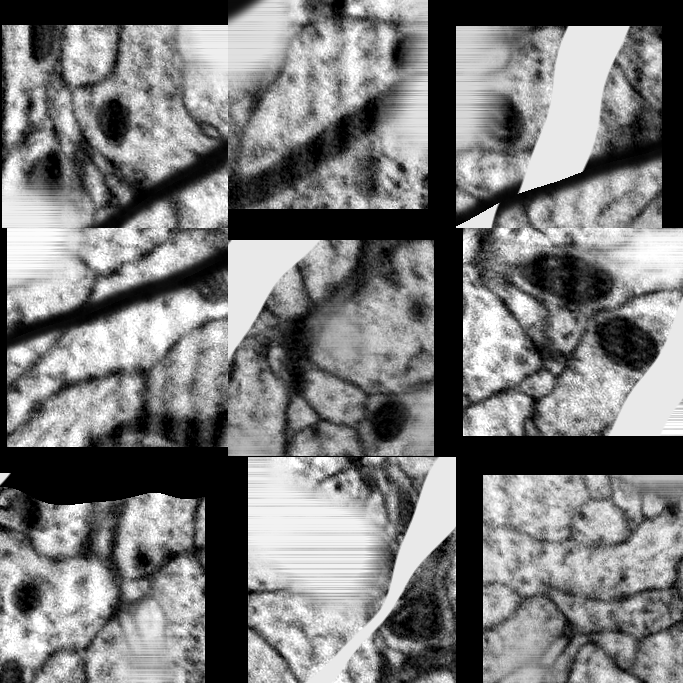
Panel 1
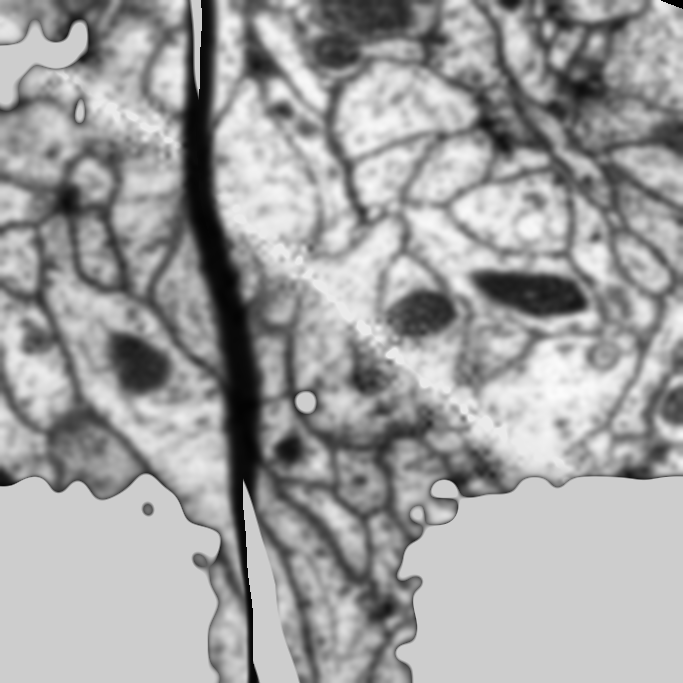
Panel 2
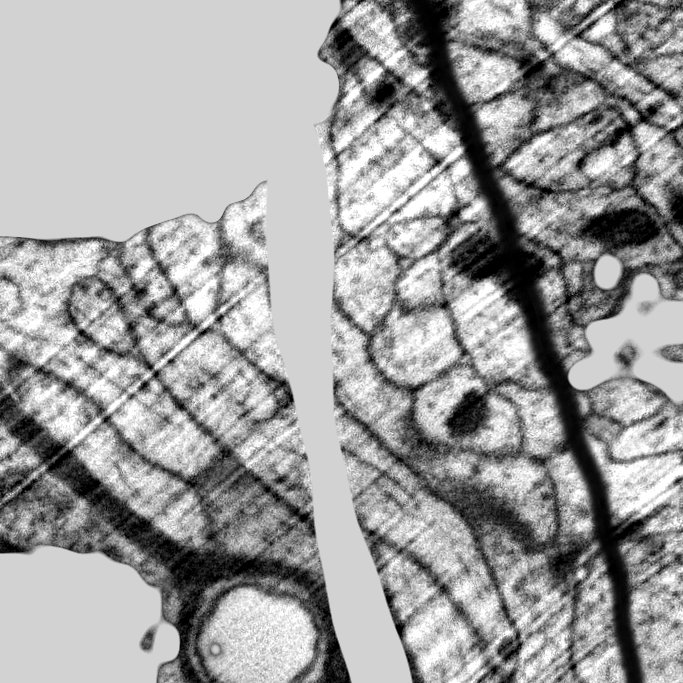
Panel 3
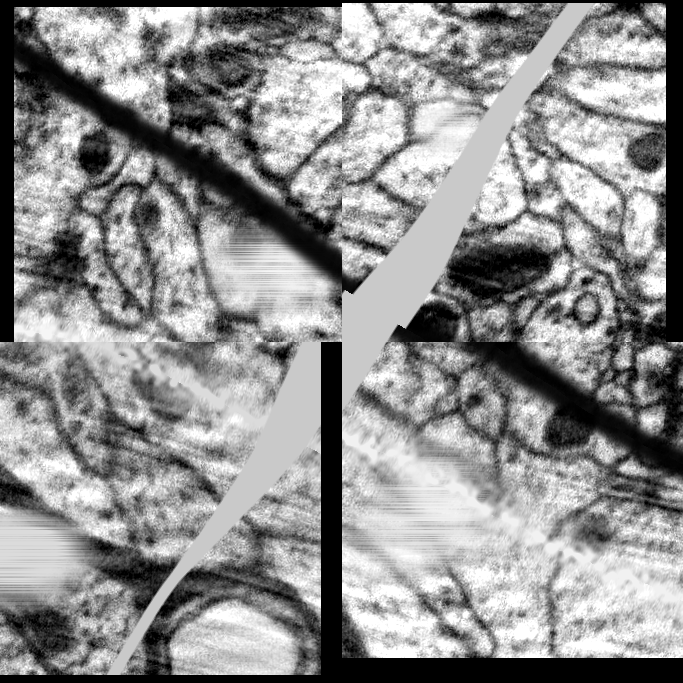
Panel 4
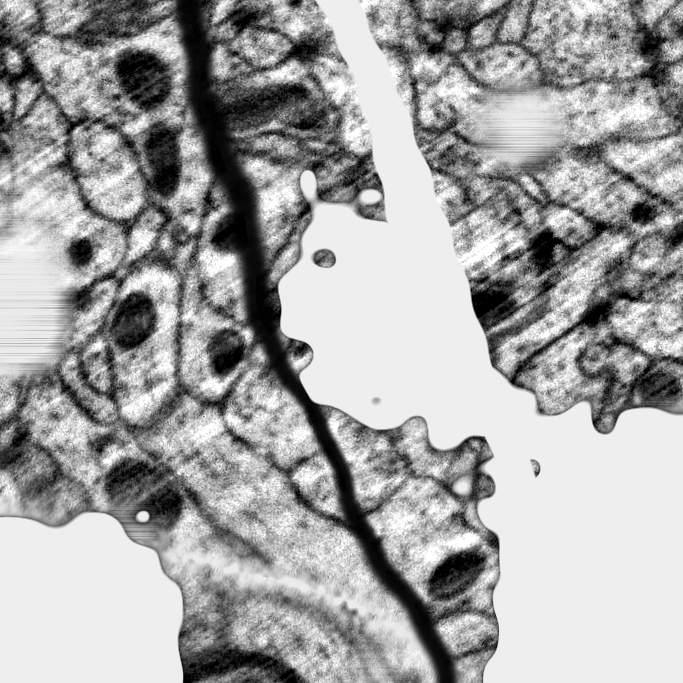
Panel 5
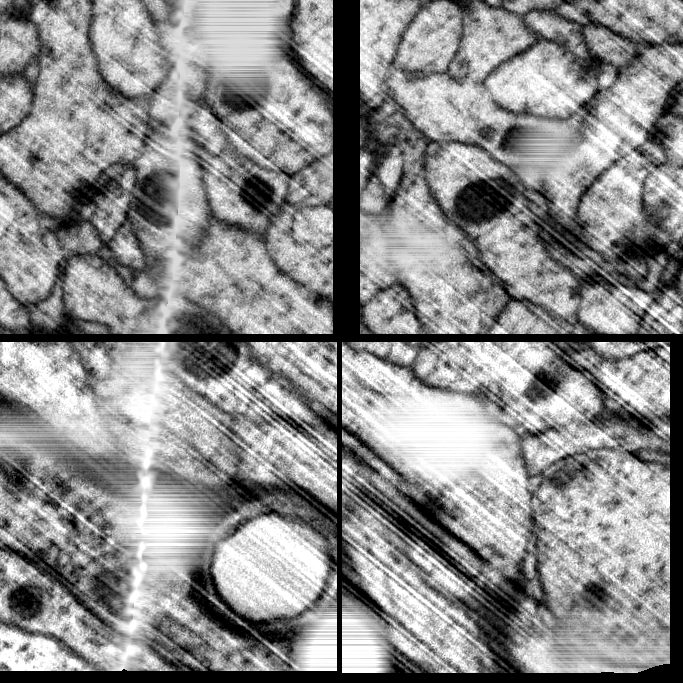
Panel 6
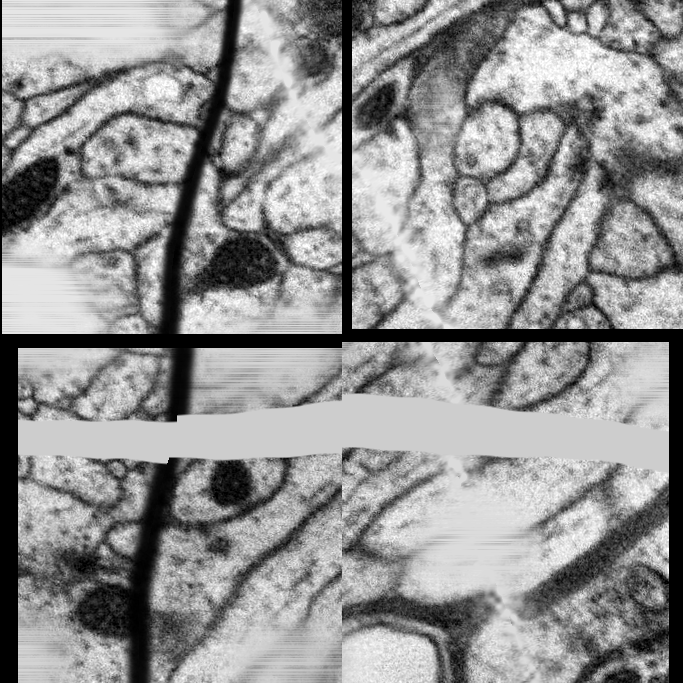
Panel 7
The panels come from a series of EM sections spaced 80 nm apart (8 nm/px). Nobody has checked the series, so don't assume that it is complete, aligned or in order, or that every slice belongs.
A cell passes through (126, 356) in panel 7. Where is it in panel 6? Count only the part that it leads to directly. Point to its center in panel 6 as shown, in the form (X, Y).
(613, 312)

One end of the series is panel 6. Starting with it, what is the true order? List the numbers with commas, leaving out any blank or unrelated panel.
6, 5, 1, 4, 2, 3, 7

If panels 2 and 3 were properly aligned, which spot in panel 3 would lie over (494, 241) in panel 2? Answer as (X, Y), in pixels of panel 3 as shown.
(565, 189)

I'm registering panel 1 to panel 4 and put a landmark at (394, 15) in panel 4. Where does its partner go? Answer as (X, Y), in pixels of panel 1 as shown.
(670, 553)

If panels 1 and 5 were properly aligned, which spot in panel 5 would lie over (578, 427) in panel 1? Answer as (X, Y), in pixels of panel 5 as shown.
(435, 461)

